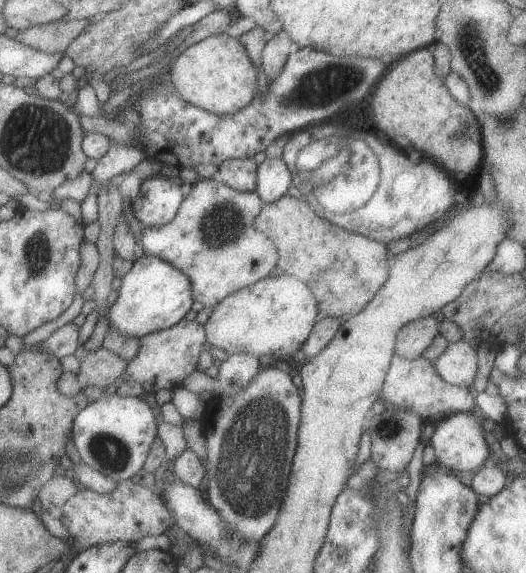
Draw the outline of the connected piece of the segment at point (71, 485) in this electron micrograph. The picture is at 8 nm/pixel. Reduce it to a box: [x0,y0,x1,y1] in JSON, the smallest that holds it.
[40,473,80,518]

